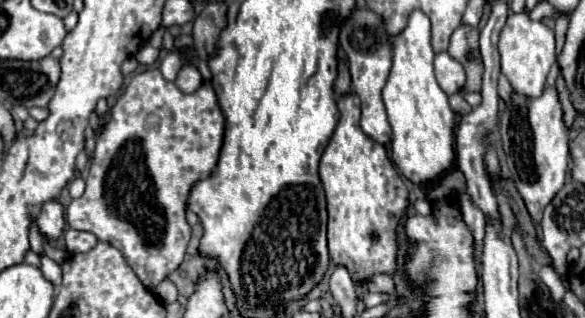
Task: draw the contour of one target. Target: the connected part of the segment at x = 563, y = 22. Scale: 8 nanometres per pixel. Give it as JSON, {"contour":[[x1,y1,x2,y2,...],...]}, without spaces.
{"contour":[[558,16,554,20,554,34,556,34,556,52,560,54,562,46,564,46,564,34,568,28,568,16]]}

